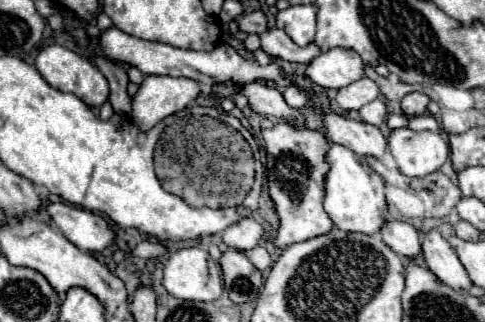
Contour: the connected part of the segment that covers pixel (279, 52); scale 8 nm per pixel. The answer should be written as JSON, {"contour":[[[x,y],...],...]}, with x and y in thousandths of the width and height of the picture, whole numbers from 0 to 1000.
{"contour":[[[559,87],[538,112],[538,143],[546,161],[555,161],[559,174],[588,186],[588,193],[621,193],[621,199],[637,199],[637,186],[654,180],[662,168],[662,155],[654,149],[654,137],[633,137],[629,149],[612,143],[584,93],[575,87]]]}

